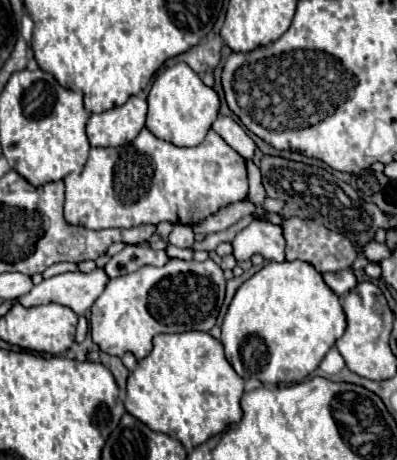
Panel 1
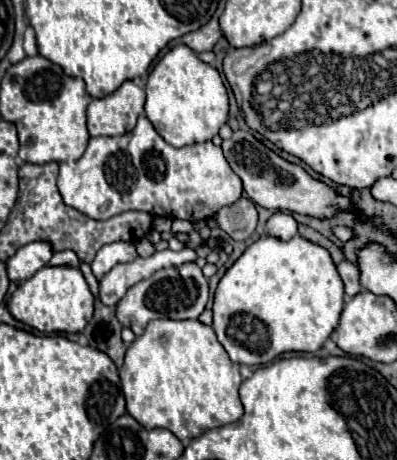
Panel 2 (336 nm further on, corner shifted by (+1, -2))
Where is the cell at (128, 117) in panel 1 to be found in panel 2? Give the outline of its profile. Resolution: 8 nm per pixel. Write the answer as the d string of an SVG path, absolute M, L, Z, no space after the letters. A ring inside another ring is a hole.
M125 80L115 92L93 98L87 108L87 130L91 136L119 136L131 132L143 112L145 90Z

